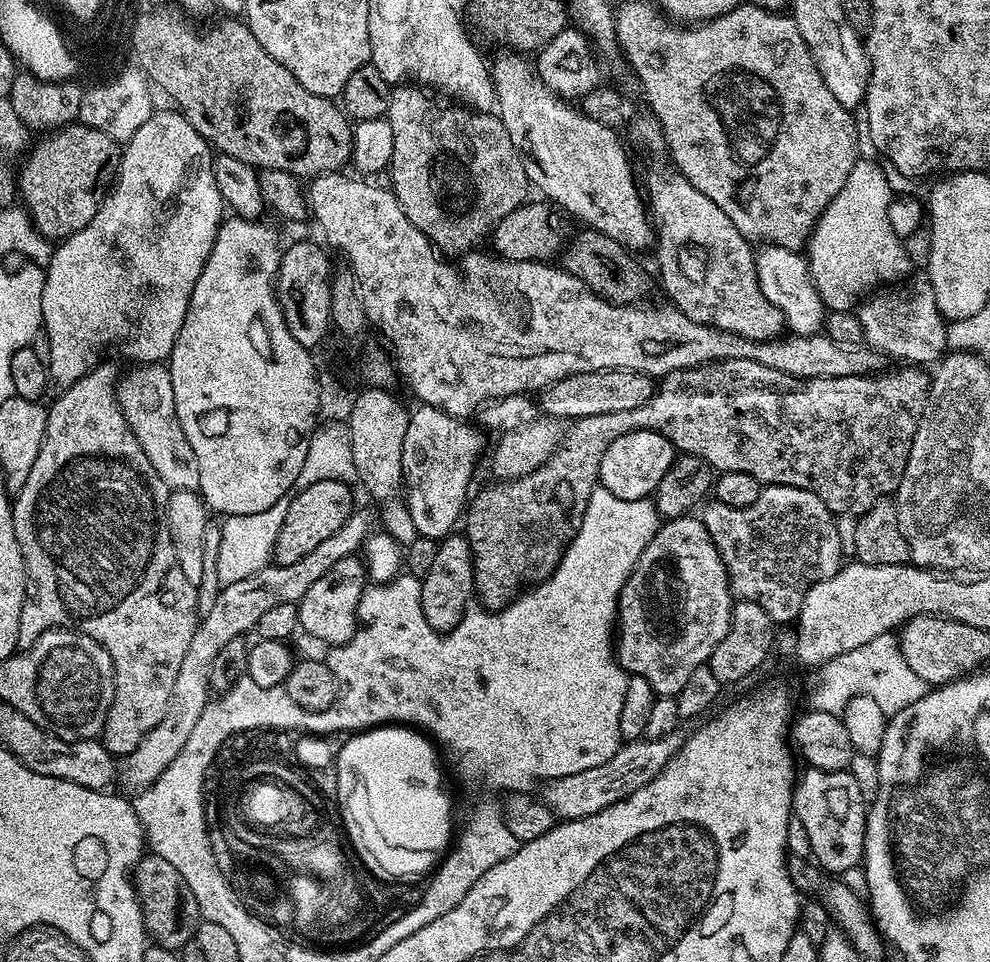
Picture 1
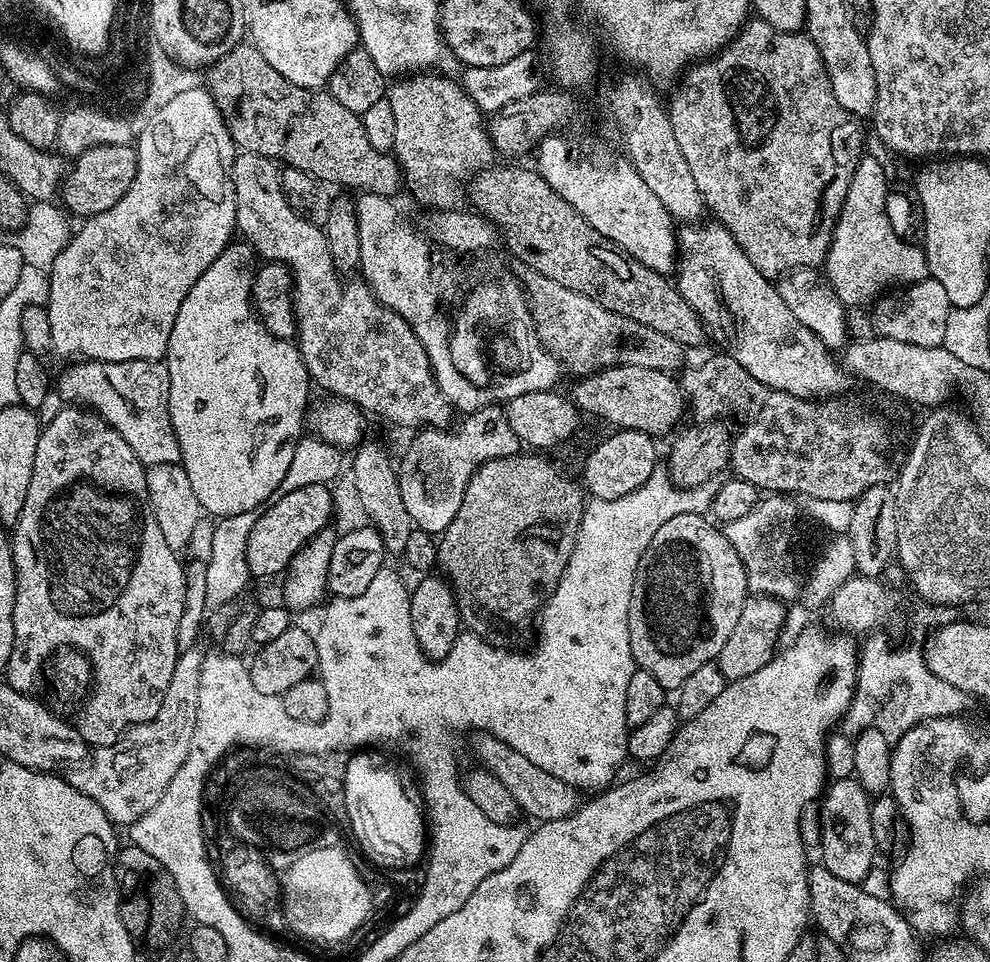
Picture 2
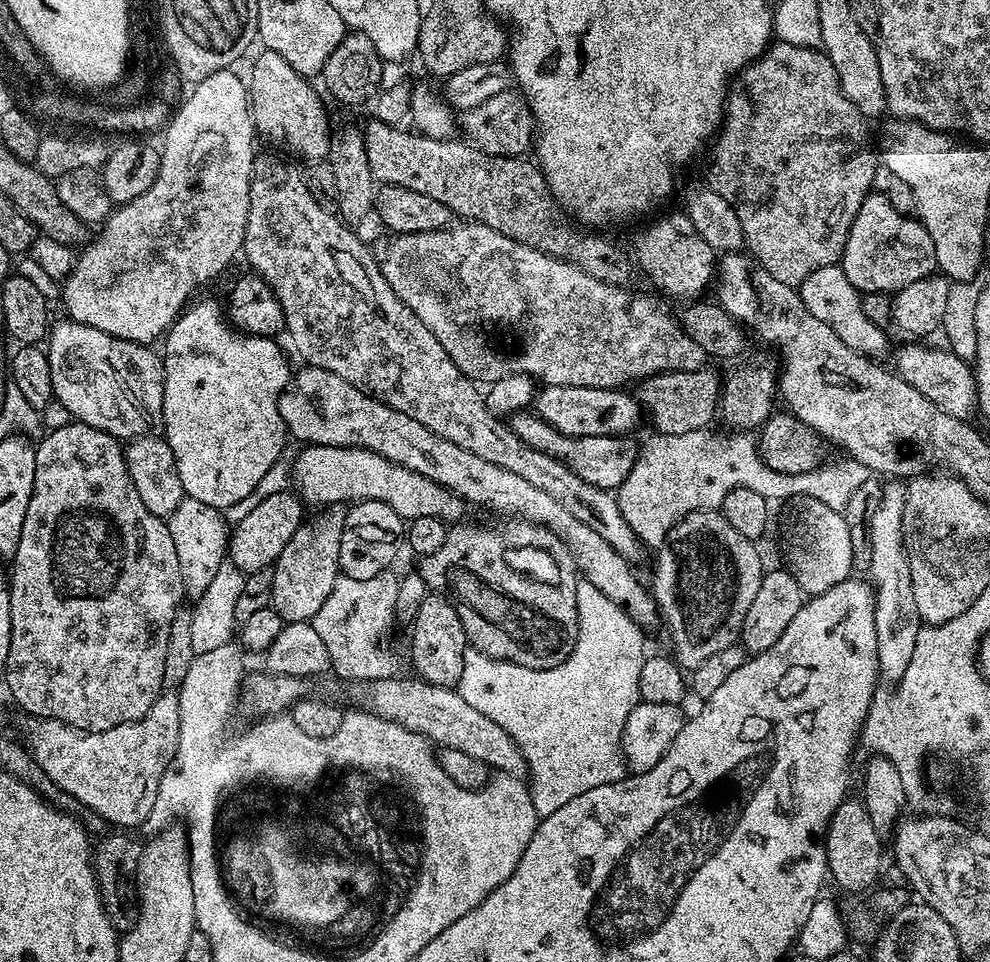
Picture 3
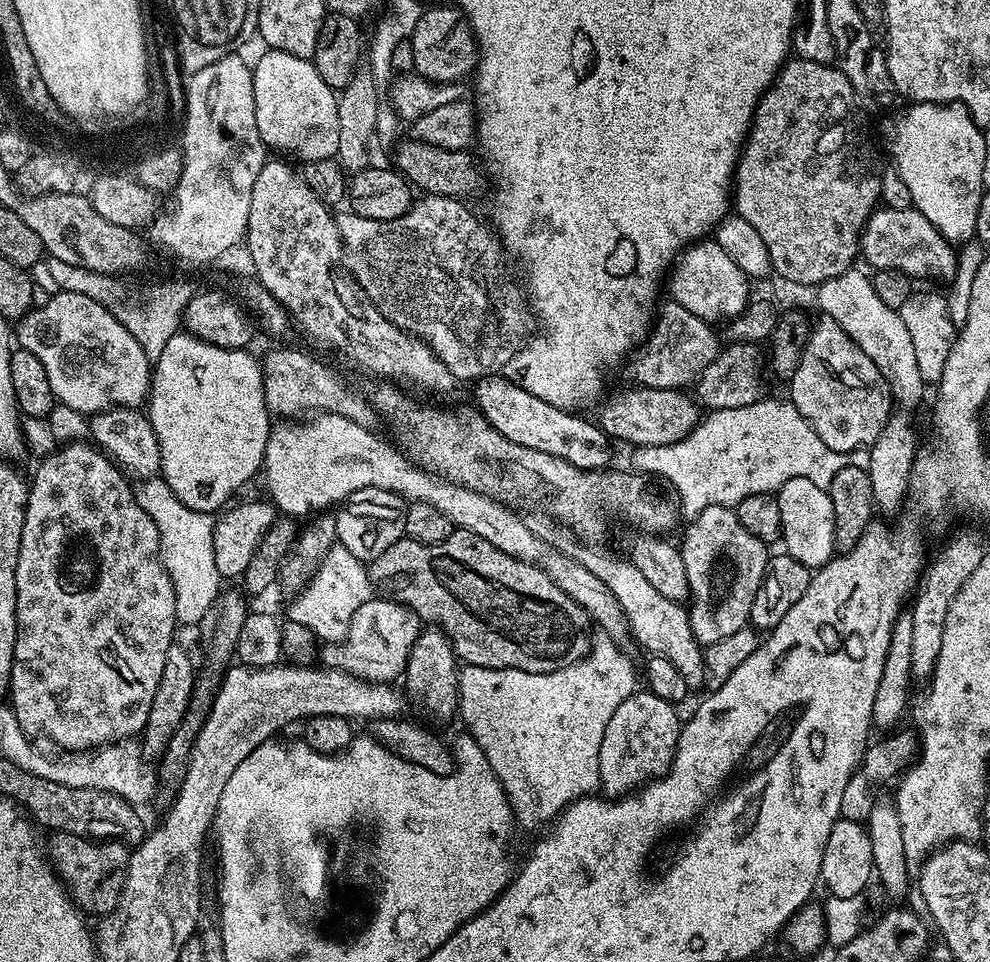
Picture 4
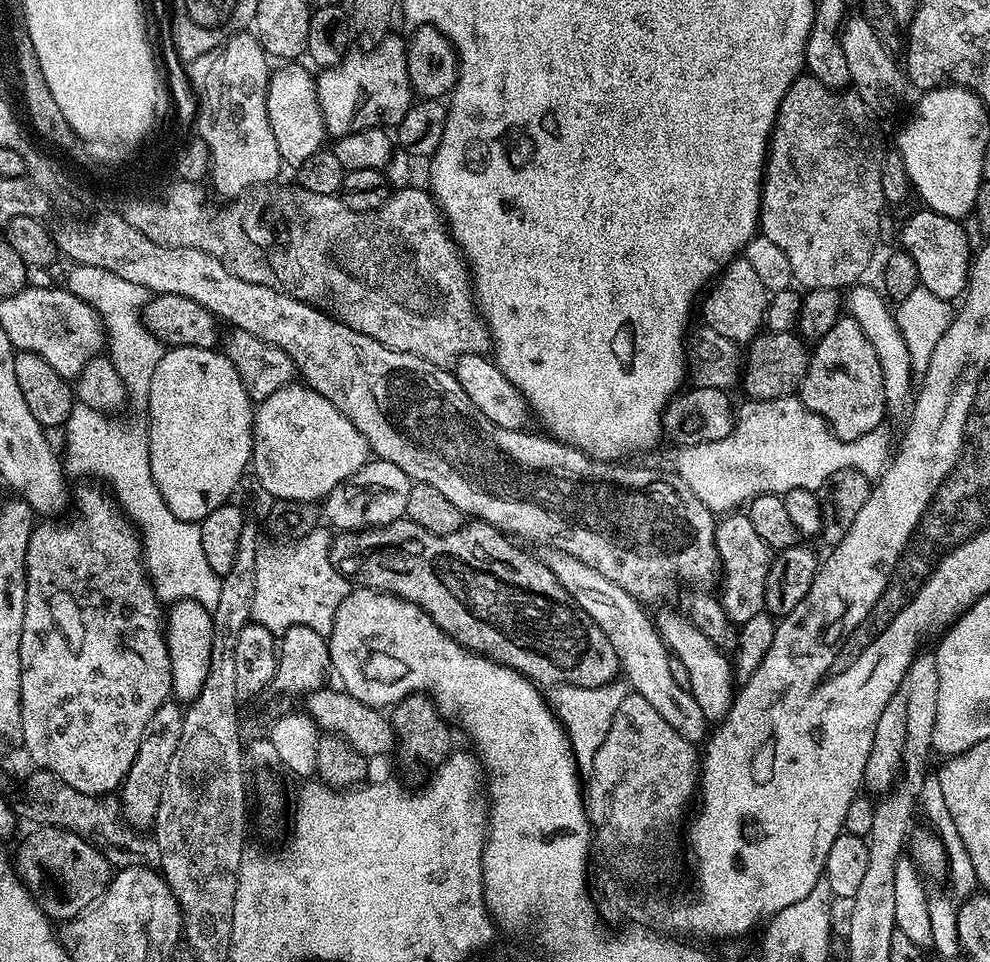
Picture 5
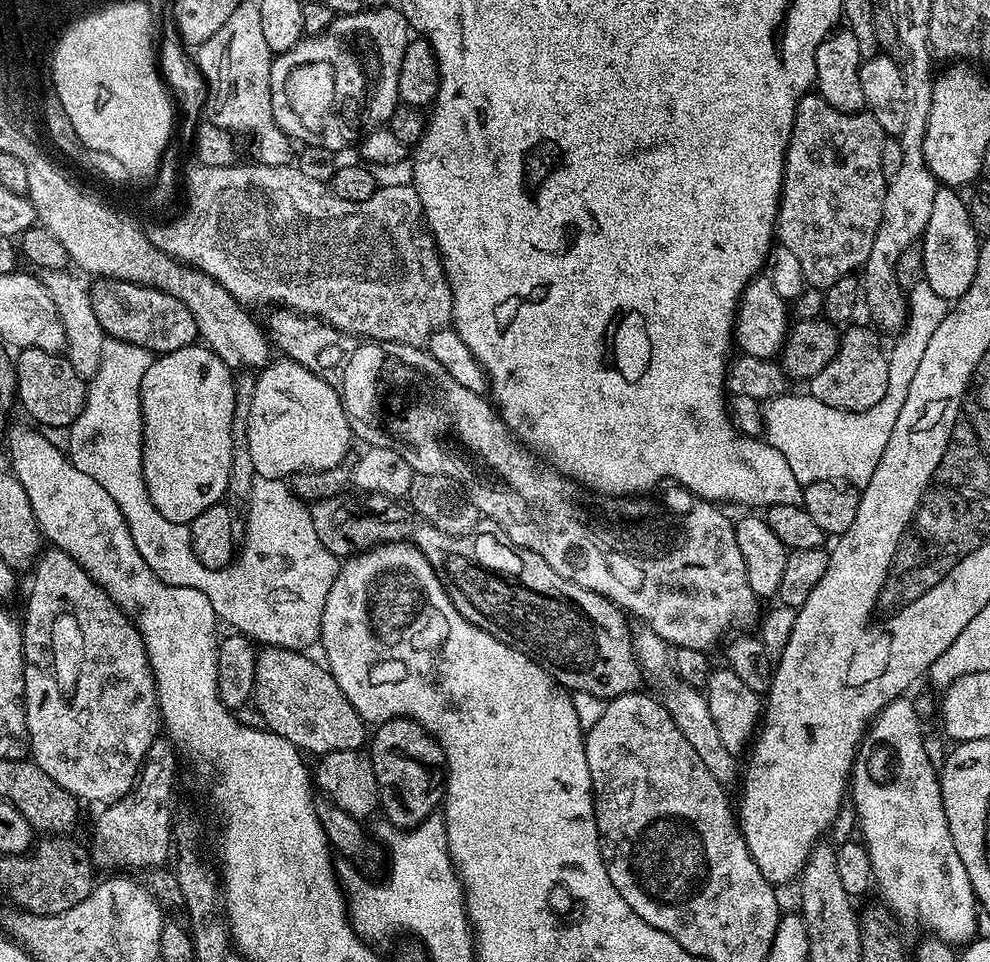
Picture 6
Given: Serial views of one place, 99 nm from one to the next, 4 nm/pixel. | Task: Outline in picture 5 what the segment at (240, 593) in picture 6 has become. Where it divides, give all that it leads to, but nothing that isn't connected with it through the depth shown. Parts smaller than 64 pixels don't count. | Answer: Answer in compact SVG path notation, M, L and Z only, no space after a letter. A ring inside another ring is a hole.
M77 264L69 269L66 281L68 291L96 309L104 324L107 351L112 351L110 359L128 391L128 400L134 407L143 409L150 394L154 369L166 351L165 345L144 325L142 309L150 299L148 288L134 286L134 282L126 282L126 278L118 278L118 274L110 274L110 270L102 270L100 266ZM79 402L73 403L72 413L62 426L65 431L62 453L65 469L71 475L73 472L76 476L84 476L80 478L91 478L106 486L125 516L132 521L132 527L140 537L148 578L165 605L193 600L209 610L218 606L221 576L214 574L210 562L206 562L199 523L179 520L174 510L166 506L166 498L162 498L150 470L147 431L140 427L133 432L124 432L122 425L111 424L108 420L111 419L103 412ZM316 527L289 548L289 552L272 552L257 559L252 620L277 634L288 627L308 626L328 637L334 614L349 594L350 581L332 565L330 536L323 532L323 527Z

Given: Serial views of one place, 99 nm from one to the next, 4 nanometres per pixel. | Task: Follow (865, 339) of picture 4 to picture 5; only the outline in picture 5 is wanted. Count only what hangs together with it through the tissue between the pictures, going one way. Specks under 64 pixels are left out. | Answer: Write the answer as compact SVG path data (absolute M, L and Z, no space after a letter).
M864 282L847 289L846 312L856 319L858 326L862 326L862 334L866 334L870 346L874 346L874 354L878 354L878 362L882 366L884 403L887 411L891 415L893 412L894 415L903 417L914 403L914 373L910 362L910 350L906 350L906 338L902 338L902 330L898 330L898 322L889 301L877 289L876 292L872 288L867 288Z

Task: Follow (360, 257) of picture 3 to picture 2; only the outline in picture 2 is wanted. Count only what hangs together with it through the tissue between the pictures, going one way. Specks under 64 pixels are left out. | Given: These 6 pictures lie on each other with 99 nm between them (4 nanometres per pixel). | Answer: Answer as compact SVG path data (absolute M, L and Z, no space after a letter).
M240 152L236 157L235 163L232 164L230 173L234 182L234 194L236 195L236 226L239 235L256 251L257 257L263 258L268 262L285 264L292 272L292 301L296 307L296 336L298 337L298 347L300 356L304 359L304 365L308 371L309 377L313 381L316 380L325 388L325 393L331 394L333 397L349 400L357 404L365 413L373 412L376 416L381 416L384 420L389 420L392 424L401 424L404 428L412 428L411 430L421 430L426 428L443 428L453 423L454 409L449 404L448 399L442 394L442 390L436 381L436 373L432 370L432 363L418 334L406 322L406 318L402 318L392 308L386 305L373 294L371 288L363 279L348 278L342 275L334 264L334 258L330 252L330 242L328 241L327 231L321 225L316 224L313 220L305 218L301 212L296 212L294 206L290 206L290 202L284 197L284 188L280 185L280 174L282 168L277 161L266 158L262 154L254 154L253 152Z

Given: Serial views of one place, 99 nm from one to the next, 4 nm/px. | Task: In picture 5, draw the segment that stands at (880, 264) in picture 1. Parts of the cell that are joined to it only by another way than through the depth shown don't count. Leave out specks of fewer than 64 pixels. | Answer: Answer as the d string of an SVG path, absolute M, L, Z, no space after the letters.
M919 211L905 222L900 232L903 251L914 258L923 288L930 290L930 294L938 294L938 298L955 301L955 296L956 299L963 297L968 287L968 270L972 267L974 250L968 245L968 236L961 221L951 220L937 212Z

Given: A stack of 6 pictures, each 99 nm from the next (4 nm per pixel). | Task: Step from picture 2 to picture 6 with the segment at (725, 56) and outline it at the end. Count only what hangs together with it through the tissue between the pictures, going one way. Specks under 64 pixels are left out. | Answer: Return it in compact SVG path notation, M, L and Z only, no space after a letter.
M809 94L798 102L790 142L784 155L784 185L780 191L780 209L776 215L775 239L778 241L779 247L790 250L793 252L794 258L798 258L805 281L811 287L826 290L830 286L834 286L834 282L838 282L838 278L846 278L857 270L863 269L866 258L870 258L870 246L874 246L874 234L878 234L878 222L882 222L882 202L888 189L882 172L882 150L885 139L882 126L878 126L878 118L874 118L867 110L858 112L836 110L834 106L830 106L830 102L826 102L826 98L822 98L818 94Z

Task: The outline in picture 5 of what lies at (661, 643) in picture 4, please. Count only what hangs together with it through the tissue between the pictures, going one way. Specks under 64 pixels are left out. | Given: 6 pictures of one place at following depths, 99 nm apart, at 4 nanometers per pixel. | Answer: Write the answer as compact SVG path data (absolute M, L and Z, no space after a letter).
M676 612L655 613L654 623L657 631L660 632L662 642L668 647L669 653L686 666L686 675L690 682L686 685L689 692L692 693L694 702L698 702L702 714L709 722L719 722L723 720L725 714L730 710L732 697L734 695L734 664L731 659L728 660L725 653L698 626L694 626L687 615Z

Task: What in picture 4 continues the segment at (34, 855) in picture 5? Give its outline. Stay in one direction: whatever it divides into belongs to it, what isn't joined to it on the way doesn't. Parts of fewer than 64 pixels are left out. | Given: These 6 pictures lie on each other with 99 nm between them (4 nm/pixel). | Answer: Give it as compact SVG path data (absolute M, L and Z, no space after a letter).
M52 832L50 838L52 838L52 841L47 841L46 848L50 853L52 869L59 876L61 884L68 889L72 903L85 913L97 912L97 917L100 918L113 912L118 906L126 882L128 857L130 855L129 845L124 842L108 842L105 844L93 842L87 836L75 836L69 832Z

